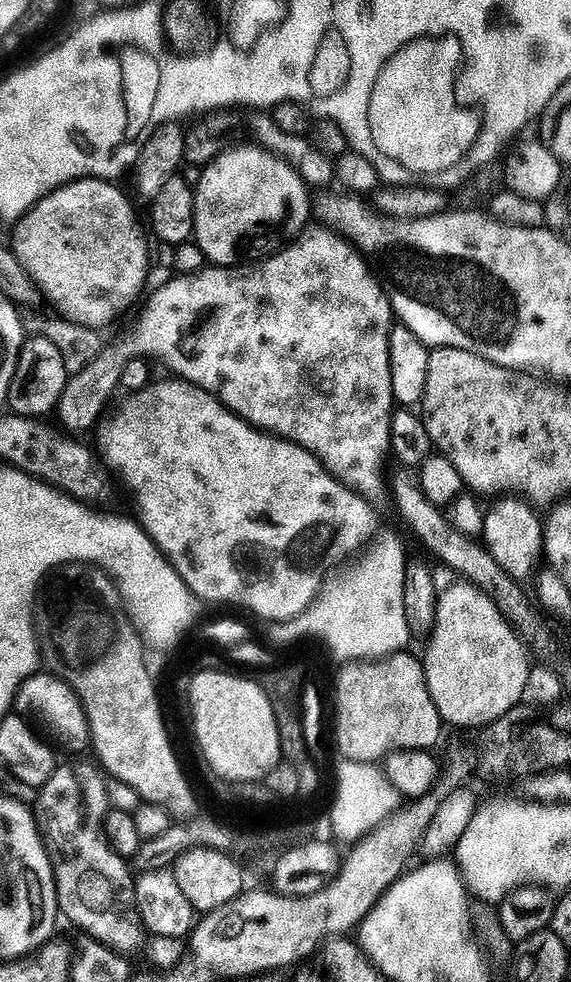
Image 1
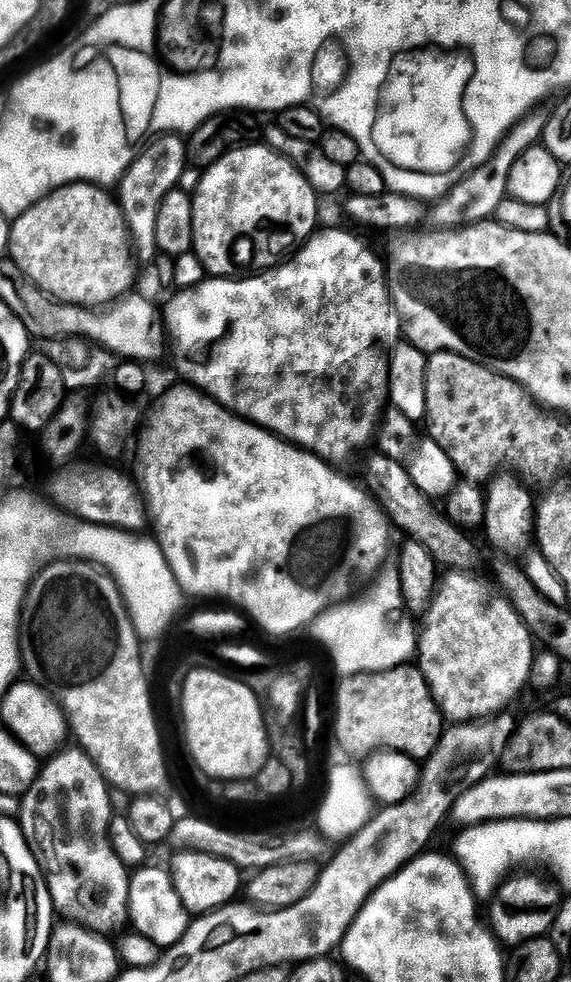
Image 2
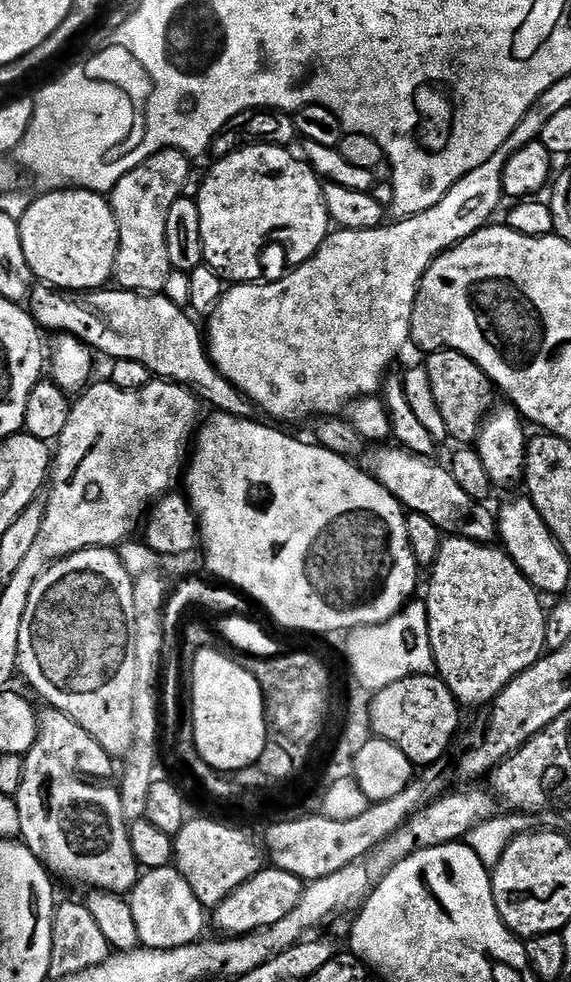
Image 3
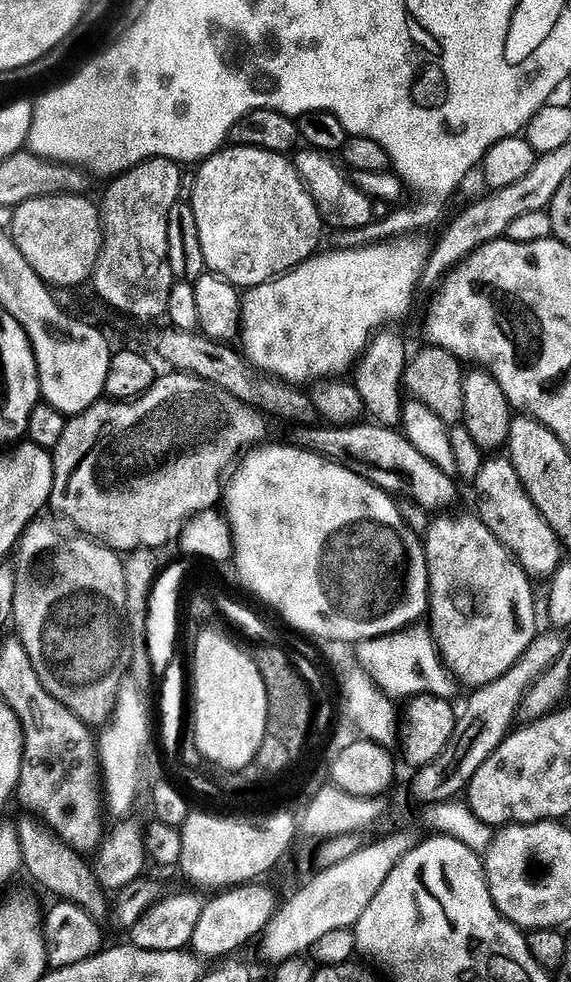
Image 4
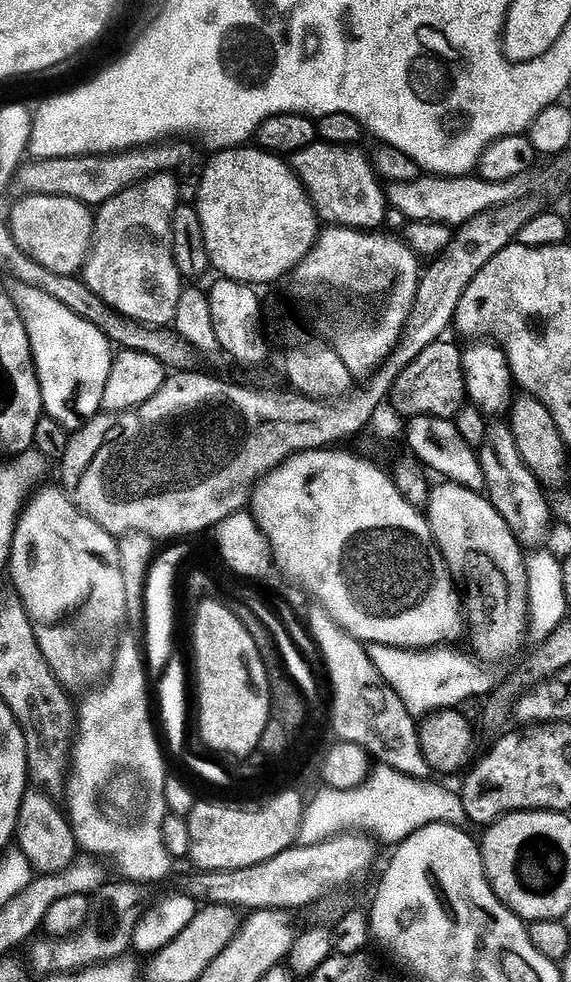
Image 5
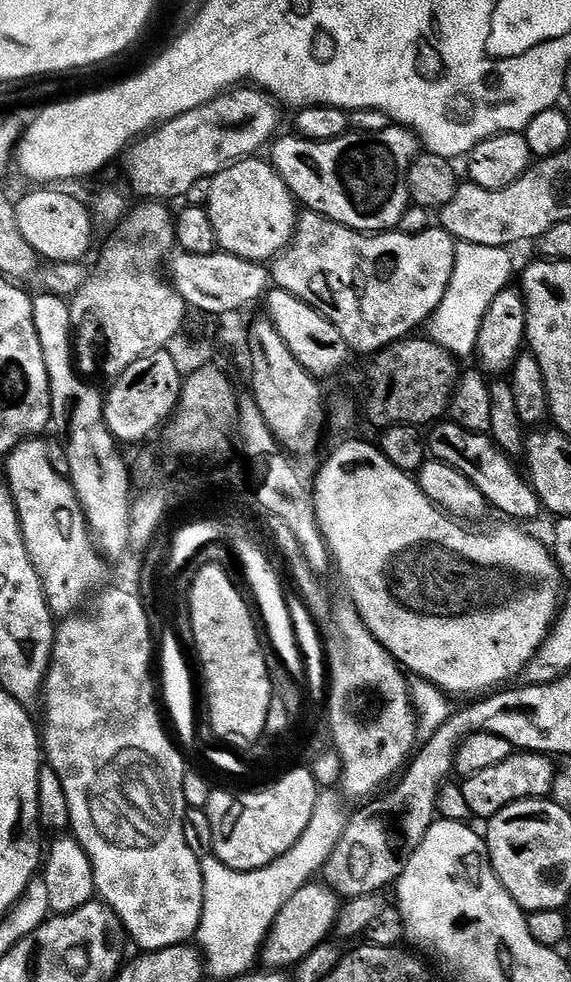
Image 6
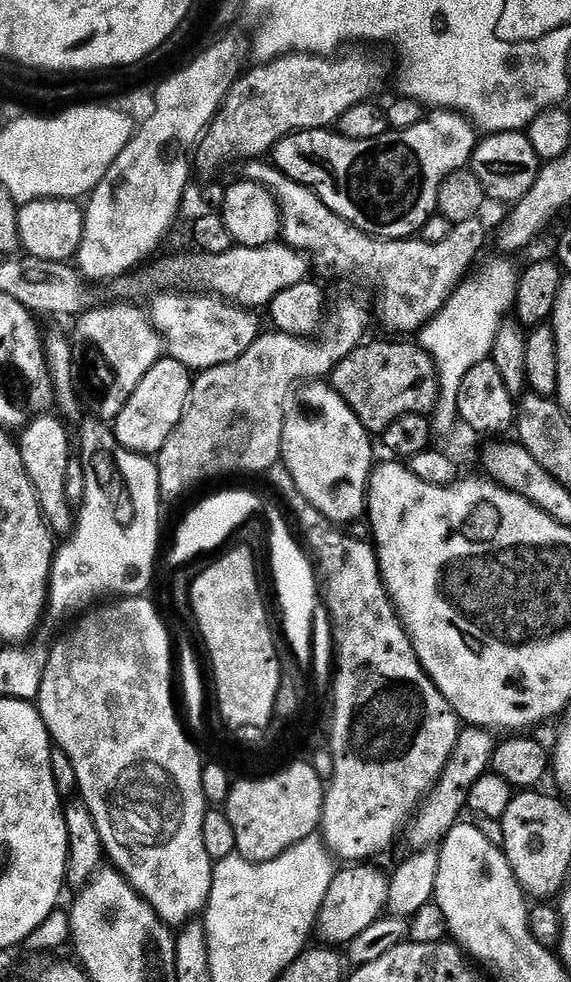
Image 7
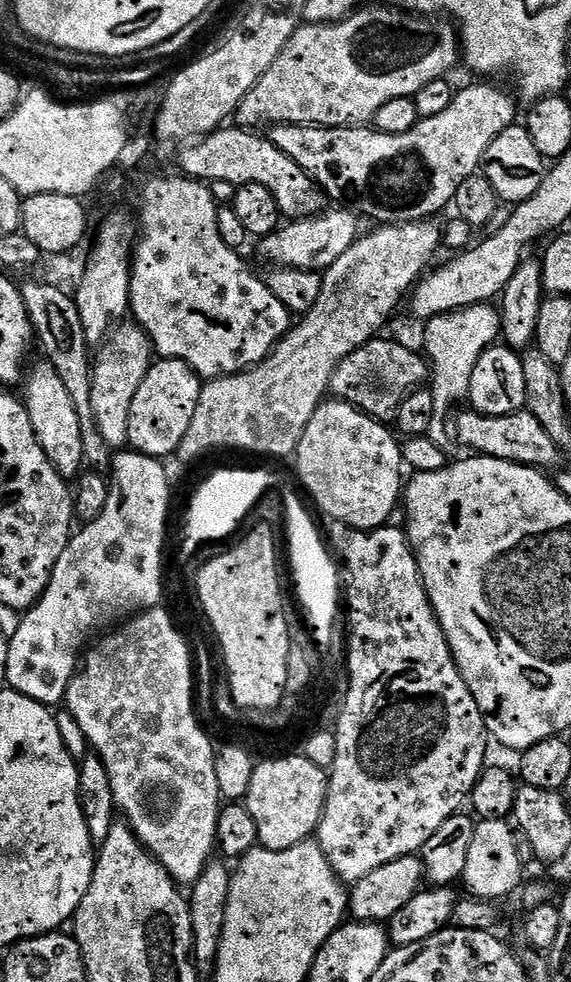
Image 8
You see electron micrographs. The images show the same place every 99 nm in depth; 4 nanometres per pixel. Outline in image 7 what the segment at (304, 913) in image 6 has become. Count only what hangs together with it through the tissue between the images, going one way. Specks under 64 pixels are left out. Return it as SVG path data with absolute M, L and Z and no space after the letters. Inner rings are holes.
M348 866L345 872L337 871L333 875L314 927L315 935L320 935L325 945L346 946L362 934L366 926L381 919L387 902L389 877L383 876L376 868L368 867L372 866Z

